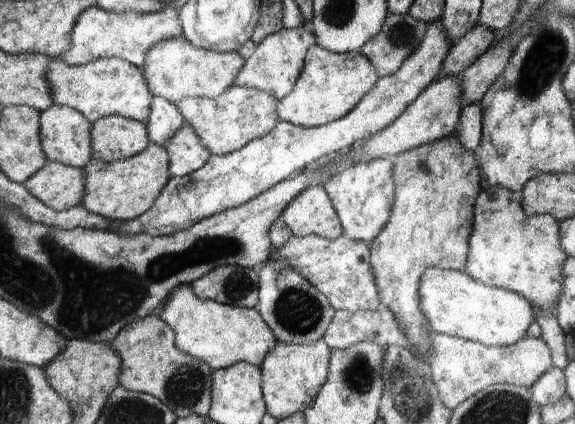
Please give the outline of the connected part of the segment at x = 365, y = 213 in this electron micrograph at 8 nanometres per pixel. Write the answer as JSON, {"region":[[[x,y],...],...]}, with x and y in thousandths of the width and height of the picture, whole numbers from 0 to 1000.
{"region":[[[680,373],[624,380],[621,387],[607,389],[607,396],[600,396],[597,406],[586,406],[583,415],[576,415],[563,429],[562,436],[590,505],[602,559],[645,575],[645,566],[652,564],[673,528],[687,476],[683,387]]]}

